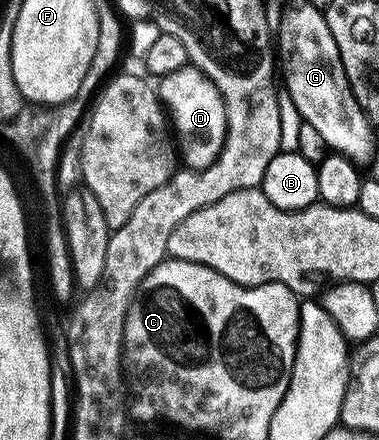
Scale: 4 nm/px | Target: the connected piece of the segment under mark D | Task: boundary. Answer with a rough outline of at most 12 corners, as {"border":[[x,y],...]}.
{"border":[[189,64],[159,79],[183,163],[204,170],[227,134],[217,86]]}

